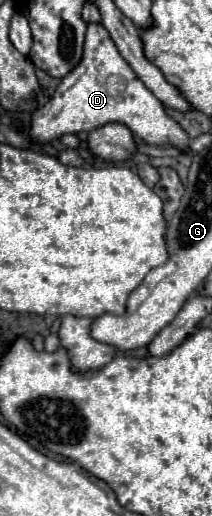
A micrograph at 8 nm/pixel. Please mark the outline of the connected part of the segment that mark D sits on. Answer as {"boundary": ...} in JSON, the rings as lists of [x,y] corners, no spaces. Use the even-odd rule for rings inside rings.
{"boundary":[[[88,23],[84,53],[80,63],[60,81],[50,101],[32,115],[32,139],[36,143],[50,143],[66,133],[92,131],[106,123],[124,123],[132,133],[142,137],[148,145],[170,143],[184,155],[190,155],[188,133],[164,111],[162,103],[136,77],[132,67],[118,53],[110,33],[102,23]]]}

